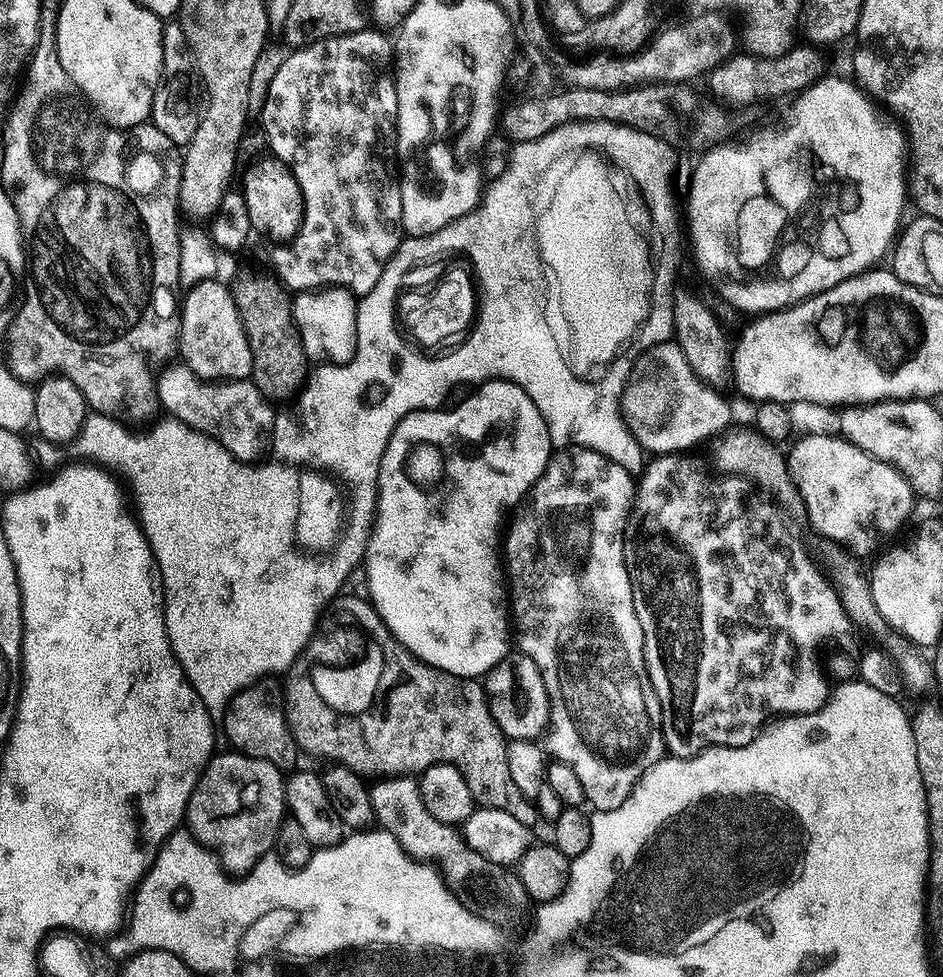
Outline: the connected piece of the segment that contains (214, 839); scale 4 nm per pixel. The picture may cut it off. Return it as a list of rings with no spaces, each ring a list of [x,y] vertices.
[[[227,751],[204,765],[188,799],[186,828],[199,844],[215,851],[229,873],[242,874],[276,847],[276,835],[286,819],[286,776],[270,762]]]

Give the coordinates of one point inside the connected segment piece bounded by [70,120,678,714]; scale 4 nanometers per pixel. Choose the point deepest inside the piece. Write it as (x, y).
(251, 555)

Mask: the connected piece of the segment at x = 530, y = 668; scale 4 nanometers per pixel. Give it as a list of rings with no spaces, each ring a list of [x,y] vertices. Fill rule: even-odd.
[[[523,654],[505,656],[502,662],[494,665],[488,675],[483,677],[482,683],[484,692],[488,695],[490,714],[509,741],[539,741],[549,731],[550,702],[546,686],[542,682],[538,666],[534,666],[534,662],[528,656]]]

